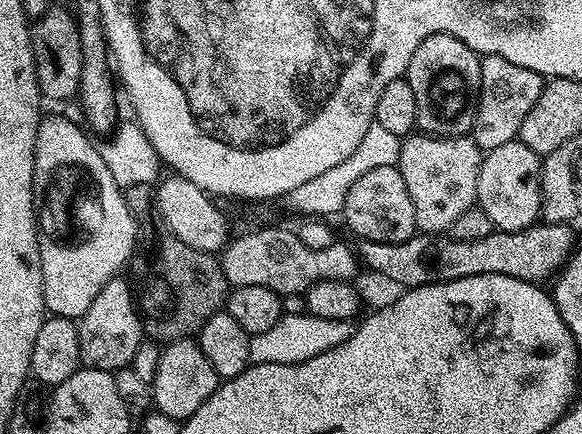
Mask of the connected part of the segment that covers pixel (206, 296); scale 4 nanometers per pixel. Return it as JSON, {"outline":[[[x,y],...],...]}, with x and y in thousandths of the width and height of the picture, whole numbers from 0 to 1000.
{"outline":[[[304,544],[284,546],[261,590],[235,588],[230,599],[230,682],[237,694],[244,765],[256,786],[277,797],[342,770],[347,751],[387,707],[395,671],[388,631],[366,583],[318,571]]]}

